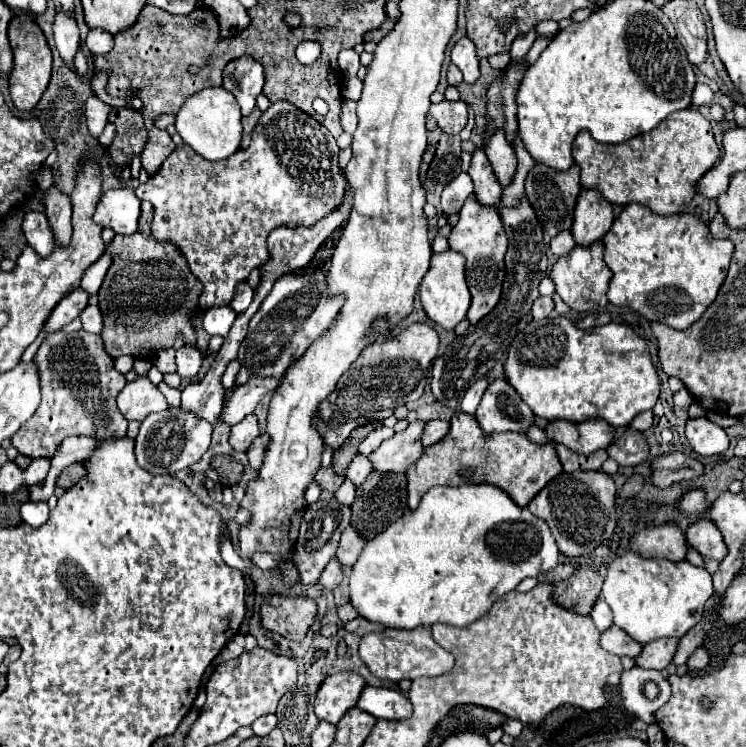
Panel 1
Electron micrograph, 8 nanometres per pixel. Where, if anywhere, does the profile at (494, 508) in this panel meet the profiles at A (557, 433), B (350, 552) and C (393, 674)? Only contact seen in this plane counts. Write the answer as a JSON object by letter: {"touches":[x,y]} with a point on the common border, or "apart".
{"A":"apart","B":{"touches":[359,554]},"C":{"touches":[407,630]}}

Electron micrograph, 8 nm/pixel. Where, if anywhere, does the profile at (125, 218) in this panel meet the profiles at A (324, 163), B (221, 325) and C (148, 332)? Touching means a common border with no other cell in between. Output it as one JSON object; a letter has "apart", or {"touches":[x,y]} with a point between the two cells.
{"A":{"touches":[137,195]},"B":"apart","C":{"touches":[138,223]}}

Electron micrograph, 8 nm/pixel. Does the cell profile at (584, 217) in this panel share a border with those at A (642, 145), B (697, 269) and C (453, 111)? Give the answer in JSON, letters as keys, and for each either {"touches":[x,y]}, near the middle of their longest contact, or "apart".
{"A":{"touches":[601,195]},"B":{"touches":[610,227]},"C":"apart"}

